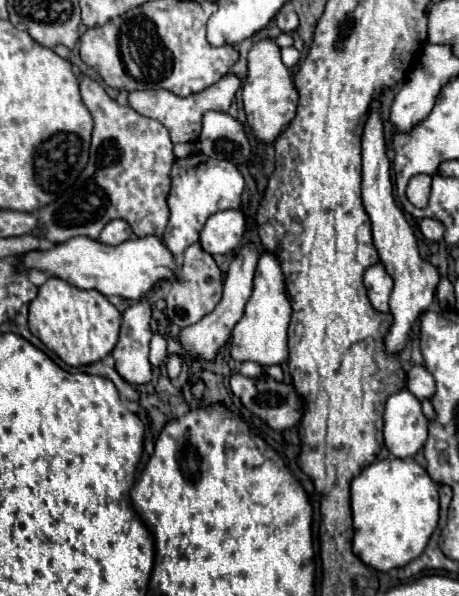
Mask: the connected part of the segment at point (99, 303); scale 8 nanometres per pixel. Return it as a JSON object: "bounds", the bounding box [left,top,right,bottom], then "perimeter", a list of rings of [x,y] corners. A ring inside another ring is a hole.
{"bounds":[30,278,120,366],"perimeter":[[[50,278],[30,302],[30,332],[68,366],[86,366],[106,358],[118,342],[120,312],[98,290],[80,290],[62,278]]]}

